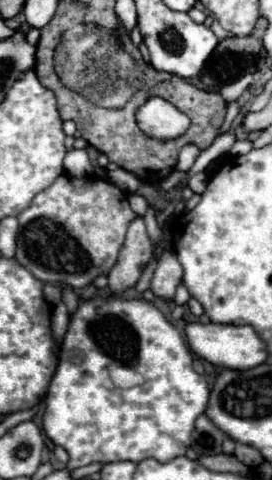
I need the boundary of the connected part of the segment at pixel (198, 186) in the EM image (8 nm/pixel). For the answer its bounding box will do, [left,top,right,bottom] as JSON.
[187,172,208,194]

